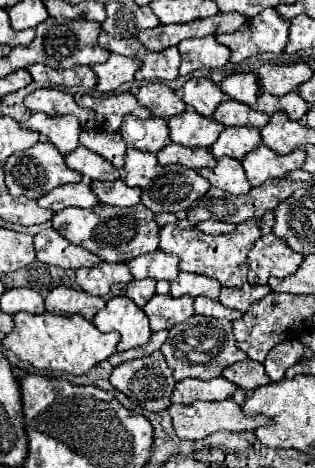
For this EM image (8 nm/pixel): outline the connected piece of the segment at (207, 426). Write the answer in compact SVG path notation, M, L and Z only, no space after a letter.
M232 398L218 402L194 402L190 406L172 404L168 412L176 434L190 440L206 438L218 430L252 432L258 426L270 424L266 416L244 416Z

